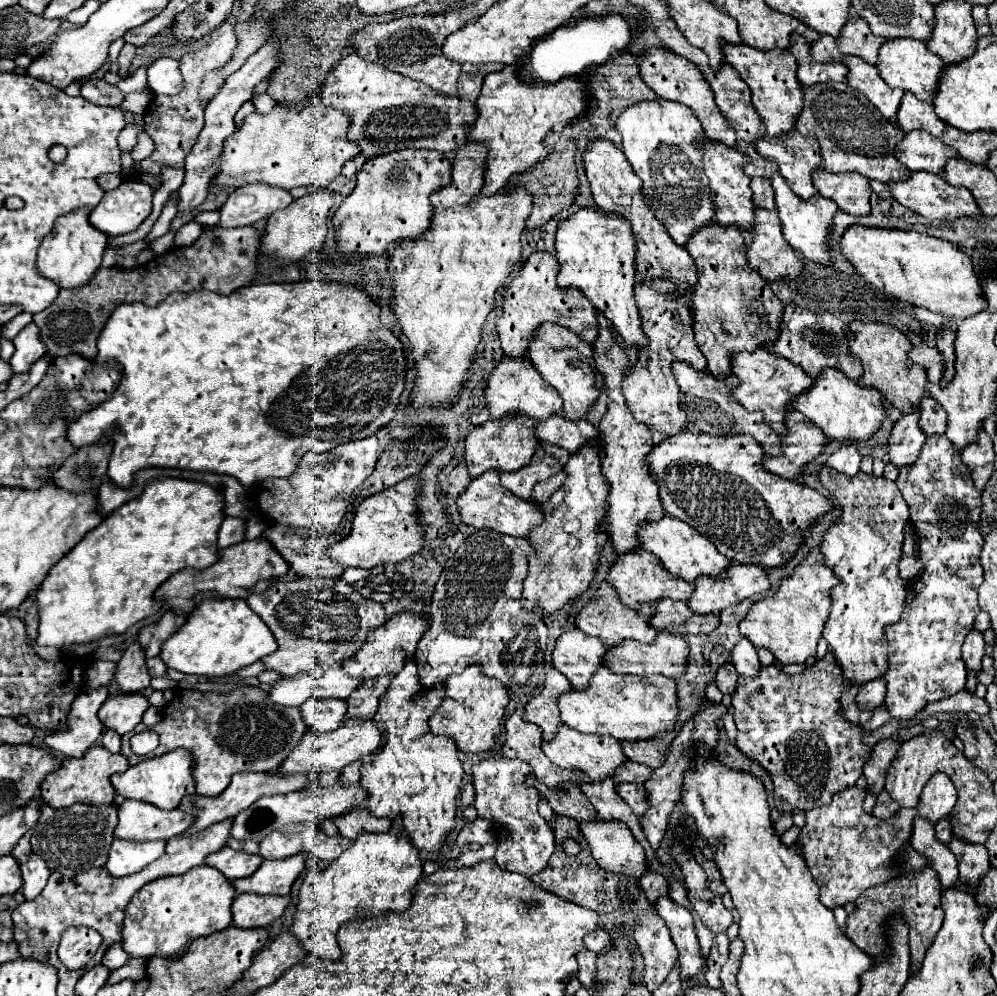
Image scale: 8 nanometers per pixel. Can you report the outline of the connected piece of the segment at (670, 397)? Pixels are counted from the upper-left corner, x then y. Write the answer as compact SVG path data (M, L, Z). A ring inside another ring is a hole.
M662 278L642 280L636 284L634 294L642 318L642 332L646 334L648 344L640 350L636 364L626 370L626 376L622 380L622 392L634 418L648 426L654 426L664 436L678 434L686 424L686 416L678 408L678 384L670 372L670 364L674 360L684 360L690 362L696 370L706 368L706 358L704 354L700 354L700 348L696 346L692 334L690 310L686 306L686 314L680 314L684 306L678 304L678 296L672 294L672 286L672 282Z

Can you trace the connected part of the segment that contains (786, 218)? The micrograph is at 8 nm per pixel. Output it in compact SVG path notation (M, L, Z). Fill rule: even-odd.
M776 172L772 174L772 188L776 192L776 210L780 214L780 220L782 220L782 232L784 232L784 238L786 242L802 252L804 258L812 260L812 262L820 262L822 266L828 266L830 264L830 256L828 256L828 226L832 224L832 216L834 216L834 210L838 208L836 202L832 198L824 198L822 194L816 194L808 200L796 196L790 186L786 184L786 180Z

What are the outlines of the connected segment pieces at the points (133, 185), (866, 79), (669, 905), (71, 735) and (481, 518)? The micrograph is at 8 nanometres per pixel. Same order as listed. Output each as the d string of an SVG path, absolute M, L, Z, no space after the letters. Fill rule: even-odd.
M124 180L118 188L106 192L104 198L100 200L100 204L90 212L90 224L96 230L102 230L104 234L108 234L110 238L134 232L148 218L148 214L152 210L152 194L154 194L154 190L148 188L144 182Z
M844 56L844 66L848 68L848 84L856 88L860 94L864 94L890 122L896 120L896 110L900 106L902 90L890 88L878 74L878 70L856 56Z
M660 896L656 900L656 910L666 920L670 936L678 948L678 954L680 954L678 962L682 968L682 972L680 972L682 978L686 980L686 978L696 976L704 966L704 958L700 952L694 918L692 918L690 910L672 902L670 896Z
M106 686L102 688L84 688L72 702L68 714L66 730L54 730L44 738L44 744L58 754L68 758L80 758L102 734L104 726L98 720L98 708L108 698Z
M488 470L484 474L480 474L480 478L474 478L468 488L458 496L456 500L462 522L470 524L474 528L492 528L496 532L502 534L510 534L510 536L528 536L532 532L534 526L538 526L542 522L540 518L540 506L532 504L528 500L522 500L518 496L514 496L512 492L508 492L498 478L496 470Z

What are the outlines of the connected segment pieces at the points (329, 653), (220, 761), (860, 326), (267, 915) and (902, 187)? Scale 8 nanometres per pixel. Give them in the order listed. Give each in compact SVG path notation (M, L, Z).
M344 578L276 580L266 592L250 594L246 602L274 630L278 650L260 662L266 670L274 670L280 676L294 676L326 666L340 668L346 658L360 650L366 634L386 622L382 604L362 596Z
M246 688L226 694L176 690L172 702L164 708L162 720L152 730L160 734L160 746L154 756L176 748L188 750L194 758L196 794L218 796L238 772L268 772L280 766L302 734L308 732L308 726L300 722L300 708L270 704L264 690Z
M852 322L846 338L848 338L848 344L850 344L850 352L854 356L858 356L862 366L864 366L862 382L858 382L858 384L874 386L876 390L880 390L880 394L886 400L890 400L902 412L910 412L914 406L920 404L920 398L928 394L926 388L924 388L926 386L924 368L920 368L916 364L906 368L906 354L912 348L912 344L910 344L910 340L904 332L900 332L898 328L894 328L890 324Z
M238 894L232 904L234 926L238 928L266 928L284 914L290 896L258 896Z
M912 172L910 178L900 182L888 182L888 188L902 206L914 210L916 214L928 218L928 220L952 220L958 216L978 216L980 208L976 206L972 194L960 186L950 186L940 174L928 174L928 172Z

